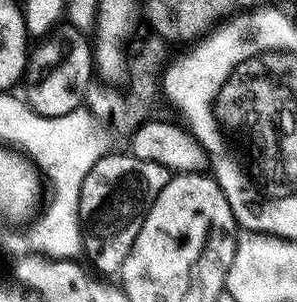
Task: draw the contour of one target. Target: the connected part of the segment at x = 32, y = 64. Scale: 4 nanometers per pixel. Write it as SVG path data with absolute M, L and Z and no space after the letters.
M58 24L41 41L28 54L24 100L40 116L68 116L68 112L85 103L86 93L92 85L90 77L96 74L91 39L72 25Z

